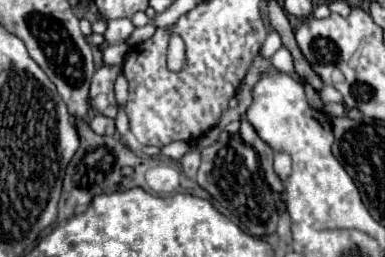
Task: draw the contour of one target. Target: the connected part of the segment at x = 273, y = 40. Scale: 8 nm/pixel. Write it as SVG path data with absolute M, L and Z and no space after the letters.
M269 31L269 35L267 35L267 39L265 39L265 43L263 43L263 47L261 47L261 55L267 55L267 57L271 57L277 49L281 47L281 39L279 39L279 35L277 35L277 31Z

